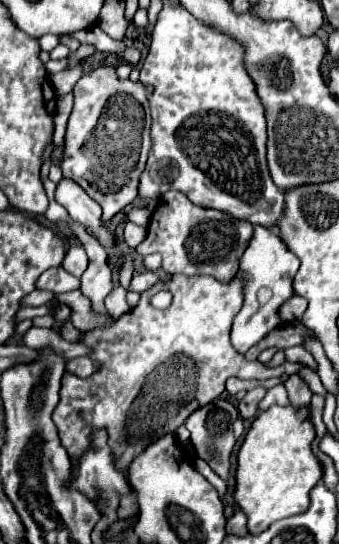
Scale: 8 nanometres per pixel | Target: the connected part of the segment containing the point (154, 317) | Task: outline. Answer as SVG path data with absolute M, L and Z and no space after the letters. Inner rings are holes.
M241 272L229 282L219 282L213 276L177 274L143 292L139 304L119 320L83 332L79 342L91 348L89 358L99 364L99 370L89 378L65 372L61 400L53 412L53 422L69 458L77 462L91 446L93 432L107 430L115 466L127 474L131 462L149 444L165 434L175 434L195 410L219 398L229 376L265 380L297 374L305 368L303 362L283 362L275 368L259 360L247 362L233 348L229 332L237 310L243 306L243 294L245 280ZM161 290L173 294L173 302L165 310L151 306L151 298Z

